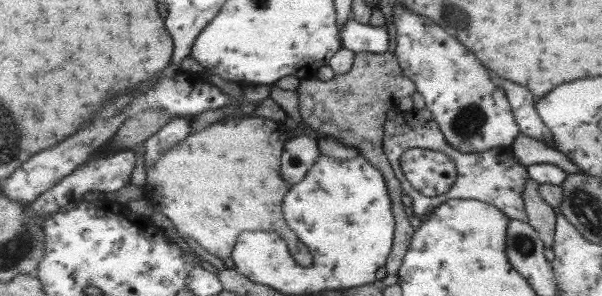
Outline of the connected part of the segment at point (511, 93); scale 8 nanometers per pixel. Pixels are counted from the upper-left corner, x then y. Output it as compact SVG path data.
M495 76L493 77L505 92L511 111L513 111L516 123L520 128L520 134L525 134L525 136L535 138L535 140L539 140L549 147L556 148L557 146L553 143L553 132L549 131L549 128L545 126L538 115L535 109L536 99L529 89L512 81L501 78L497 80Z

